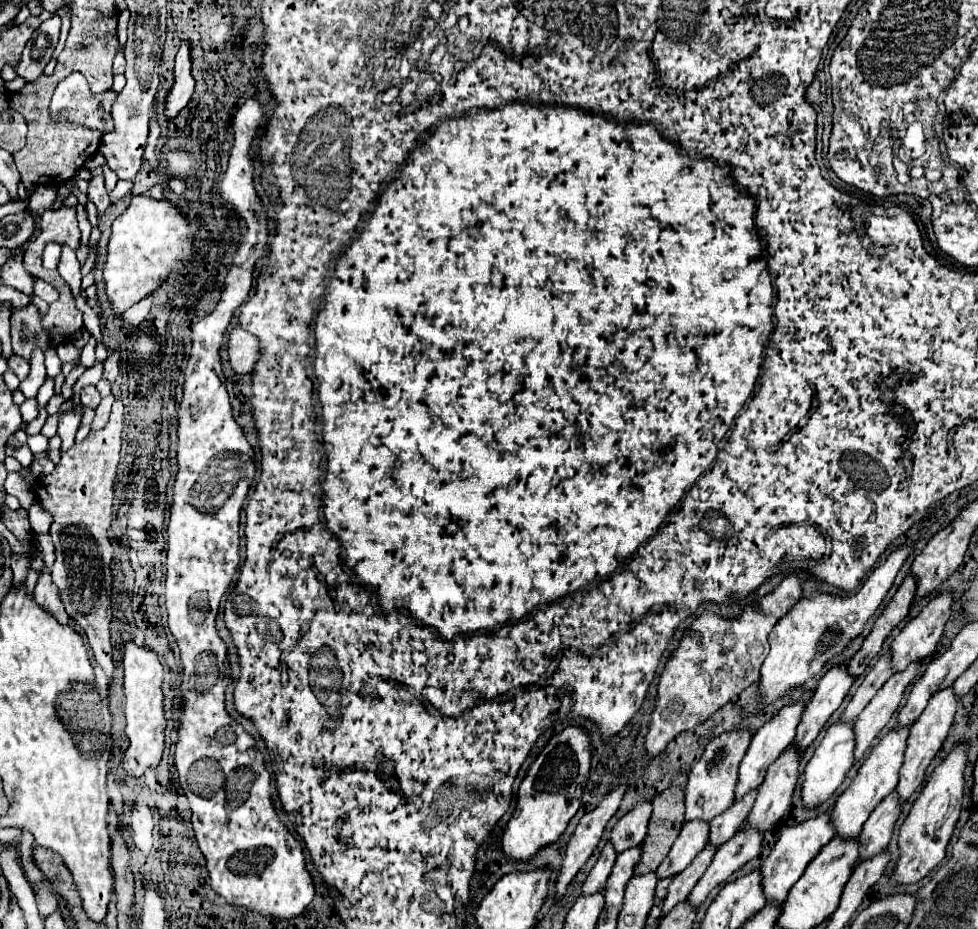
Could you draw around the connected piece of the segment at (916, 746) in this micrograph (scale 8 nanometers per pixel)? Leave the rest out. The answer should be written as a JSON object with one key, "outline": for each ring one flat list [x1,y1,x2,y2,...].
{"outline":[[945,688,941,692,937,692,931,700,929,706,923,710,923,714,917,718,917,722,909,728,909,738,907,738,907,748,905,748,905,760,899,772,899,784,897,784,897,794,899,794,899,804,903,806,909,796,917,790,917,786,923,782,925,778,925,770,931,764,931,760,935,758,935,754,939,752,951,724,953,724,953,716,955,716,955,708,957,708,957,698,953,694,951,688]]}

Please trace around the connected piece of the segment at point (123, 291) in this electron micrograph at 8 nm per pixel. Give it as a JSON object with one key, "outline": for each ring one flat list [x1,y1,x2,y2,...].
{"outline":[[133,196,127,210,117,216,111,226,107,258,103,266,105,294,111,300,111,310,115,316,143,300,151,290,157,288,159,282,167,280,171,272,179,272,189,266,189,258,193,256,193,236,197,230,197,216,189,218,177,206,165,200]]}

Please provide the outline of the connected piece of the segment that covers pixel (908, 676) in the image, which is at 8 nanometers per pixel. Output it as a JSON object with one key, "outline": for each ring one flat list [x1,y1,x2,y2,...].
{"outline":[[913,662,903,674,893,674,883,688,875,694,875,698,865,706,863,714,859,714,857,722,853,724,855,734,855,762,859,762,871,742,877,738,877,734,883,730,883,726,891,720,895,710,899,708,899,702,903,698,903,692,907,684,917,676,921,662]]}

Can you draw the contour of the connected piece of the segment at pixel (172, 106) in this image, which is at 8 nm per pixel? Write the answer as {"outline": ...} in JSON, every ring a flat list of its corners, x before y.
{"outline":[[189,42,181,44,177,56,175,56,175,70,173,70,173,86,167,92,165,98,165,116,167,120,173,120,191,100,195,80,191,76,191,58,189,58]]}

